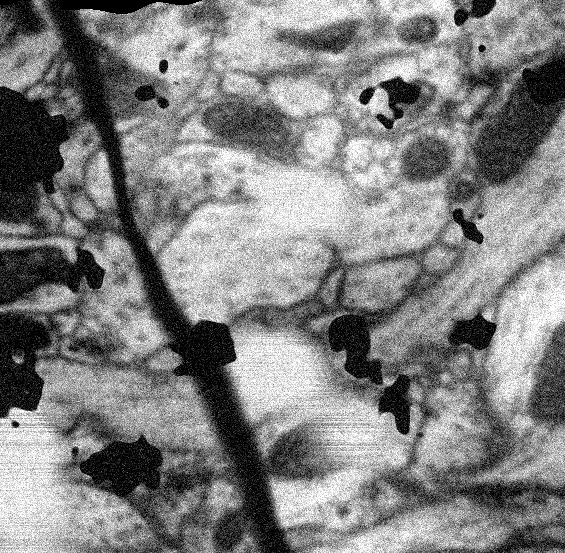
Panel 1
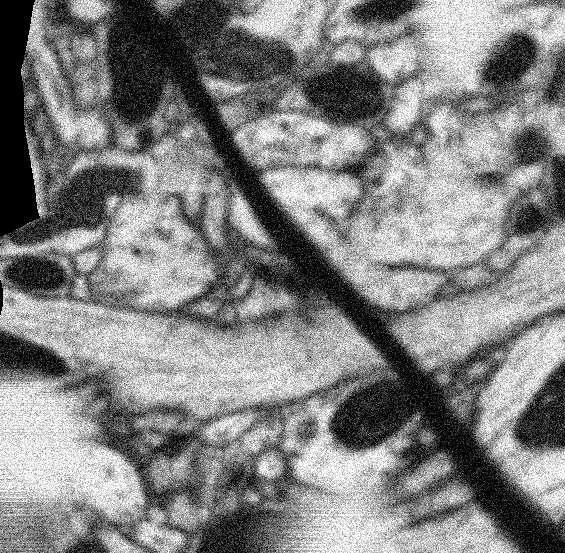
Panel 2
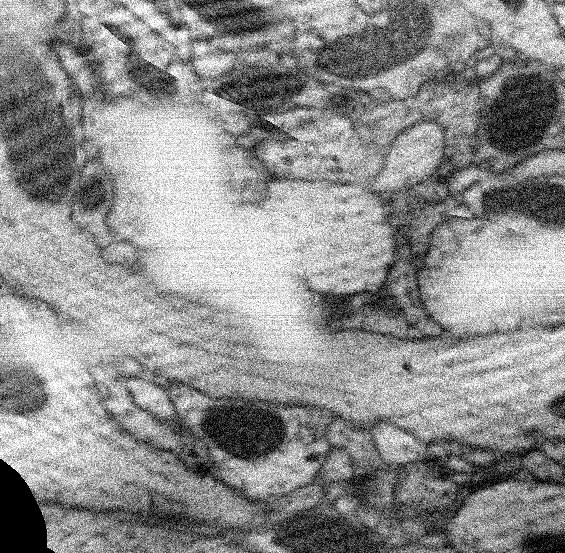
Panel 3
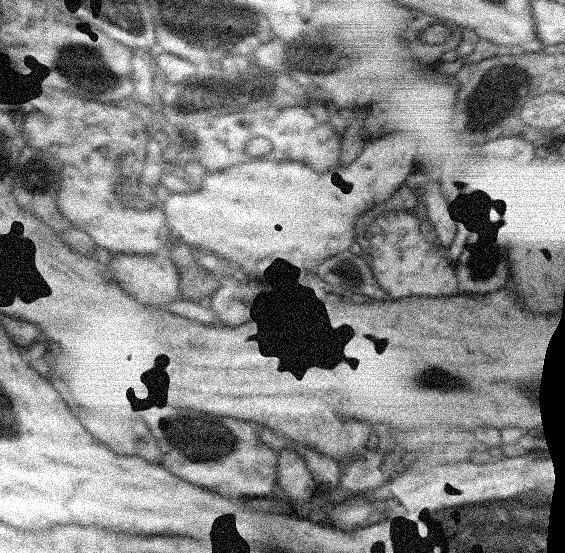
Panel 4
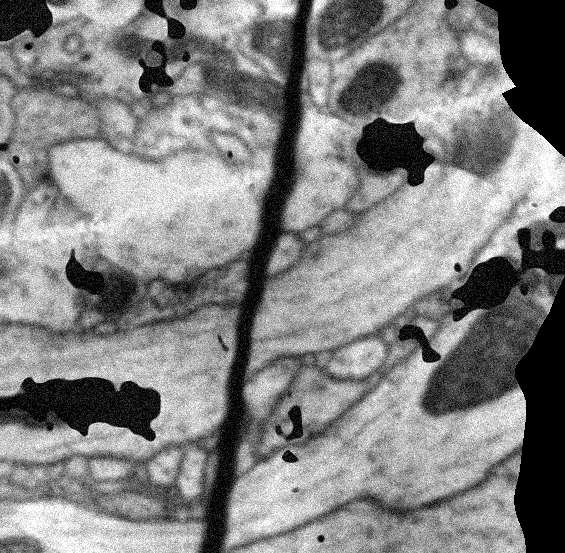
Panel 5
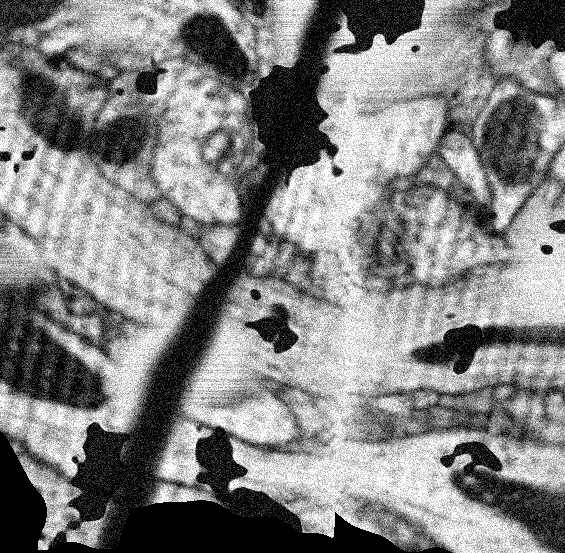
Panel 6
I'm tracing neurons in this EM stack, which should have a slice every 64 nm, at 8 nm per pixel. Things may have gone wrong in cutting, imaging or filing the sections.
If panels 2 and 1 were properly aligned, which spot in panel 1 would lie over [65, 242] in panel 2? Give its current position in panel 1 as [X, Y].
[36, 296]

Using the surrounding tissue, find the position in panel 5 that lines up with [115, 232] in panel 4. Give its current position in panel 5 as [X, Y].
[302, 210]

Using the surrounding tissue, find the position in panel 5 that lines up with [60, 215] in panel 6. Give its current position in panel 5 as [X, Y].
[446, 226]

